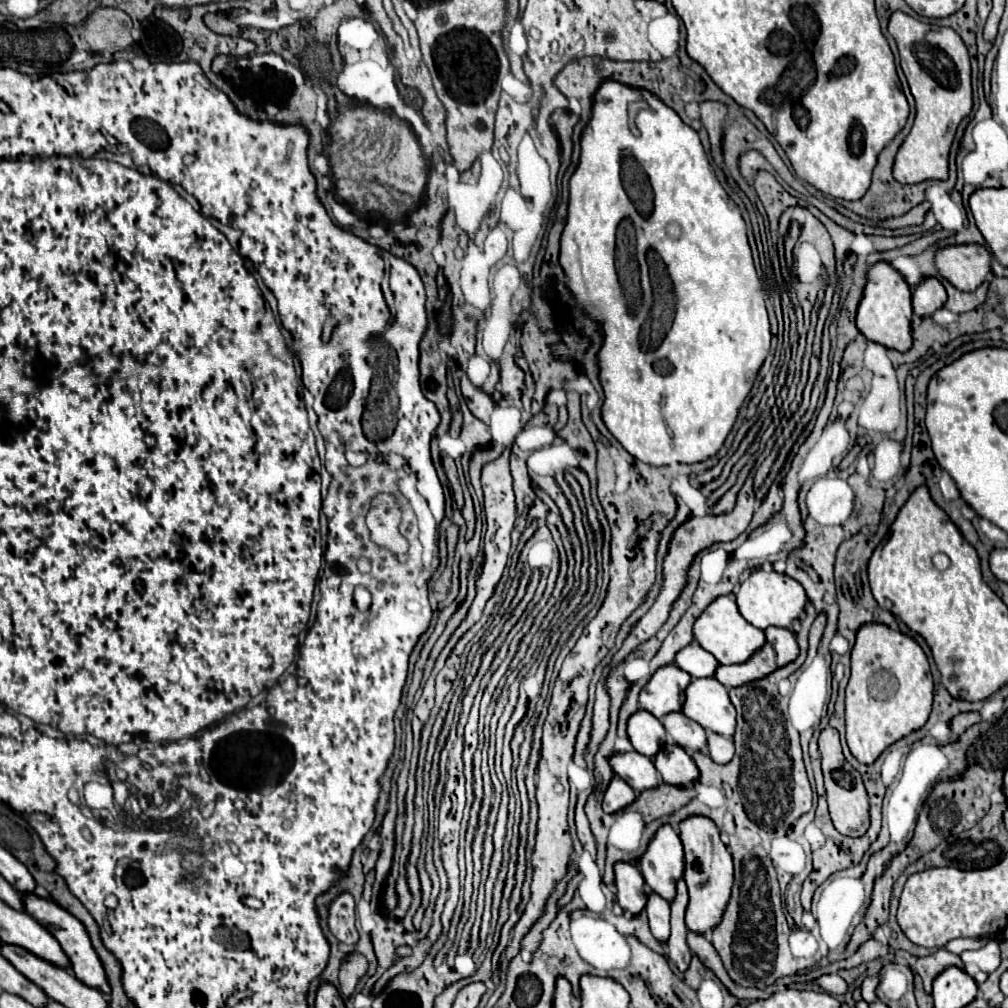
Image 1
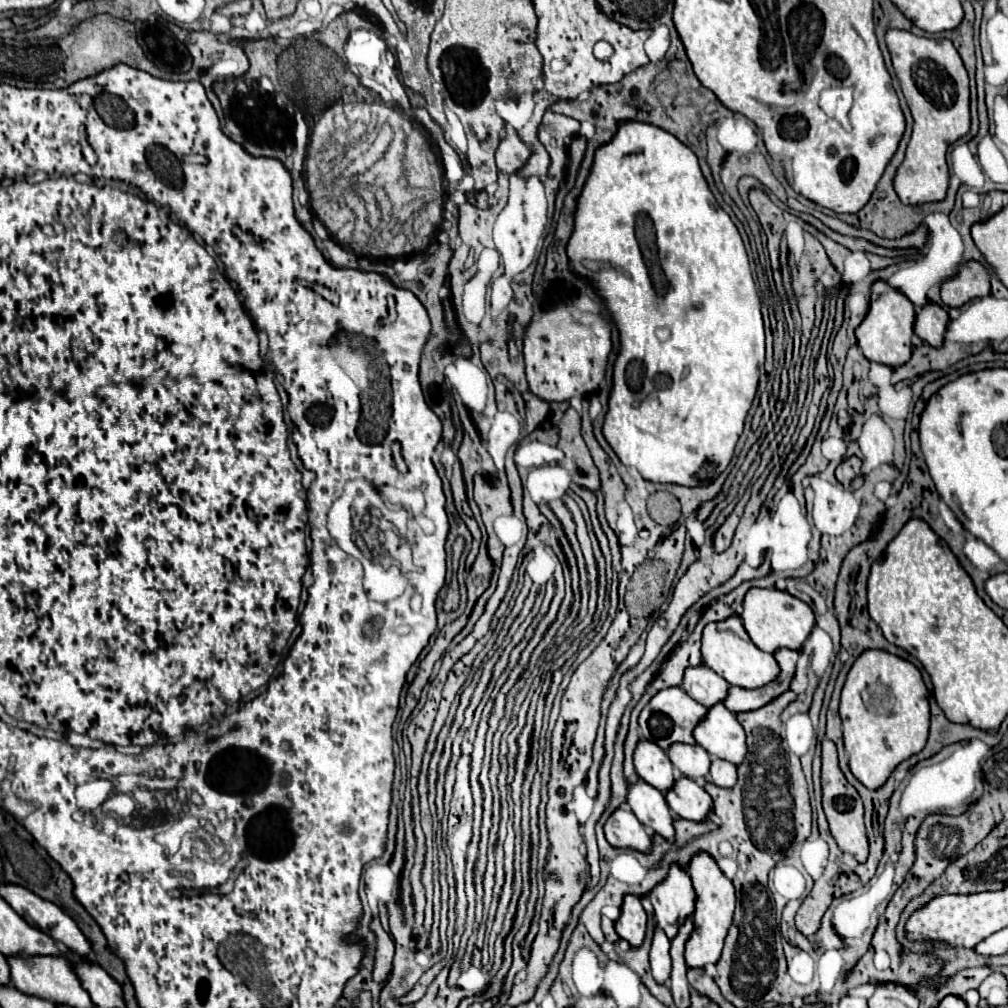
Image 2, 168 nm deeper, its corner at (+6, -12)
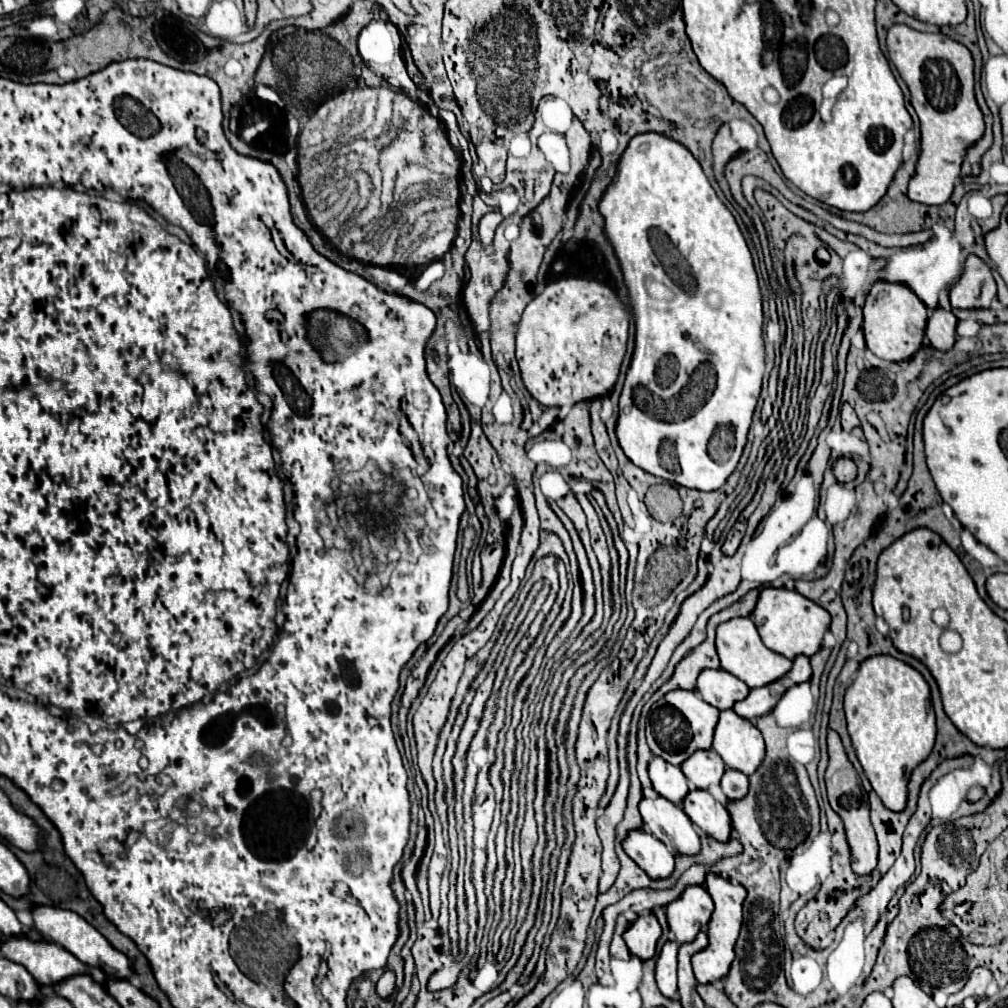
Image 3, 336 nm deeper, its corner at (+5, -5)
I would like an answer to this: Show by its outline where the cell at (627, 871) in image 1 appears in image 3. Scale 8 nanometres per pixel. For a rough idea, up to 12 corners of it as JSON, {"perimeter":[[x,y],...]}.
{"perimeter":[[652,913],[638,915],[624,931],[630,953],[654,957],[660,923]]}

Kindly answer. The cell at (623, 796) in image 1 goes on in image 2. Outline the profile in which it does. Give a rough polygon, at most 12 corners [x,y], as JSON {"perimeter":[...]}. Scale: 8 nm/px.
{"perimeter":[[631,810],[605,822],[613,848],[651,852],[651,836]]}

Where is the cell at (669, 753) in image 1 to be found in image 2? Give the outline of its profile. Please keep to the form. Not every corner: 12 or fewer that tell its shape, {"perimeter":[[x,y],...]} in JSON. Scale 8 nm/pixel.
{"perimeter":[[689,778],[675,780],[665,798],[683,820],[703,822],[711,796]]}

